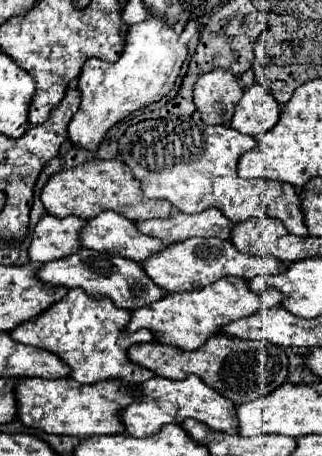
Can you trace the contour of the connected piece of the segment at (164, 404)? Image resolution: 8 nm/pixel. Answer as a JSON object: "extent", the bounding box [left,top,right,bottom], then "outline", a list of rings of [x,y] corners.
{"extent":[120,375,238,437],"outline":[[[154,375],[152,379],[144,381],[144,385],[138,385],[138,399],[124,407],[120,411],[120,421],[126,427],[126,433],[132,437],[148,437],[160,431],[162,425],[176,423],[180,425],[184,419],[192,417],[204,425],[208,425],[214,431],[224,431],[224,433],[238,433],[238,421],[232,415],[234,403],[216,393],[212,387],[208,387],[200,377],[192,375],[186,379],[164,379]]]}

